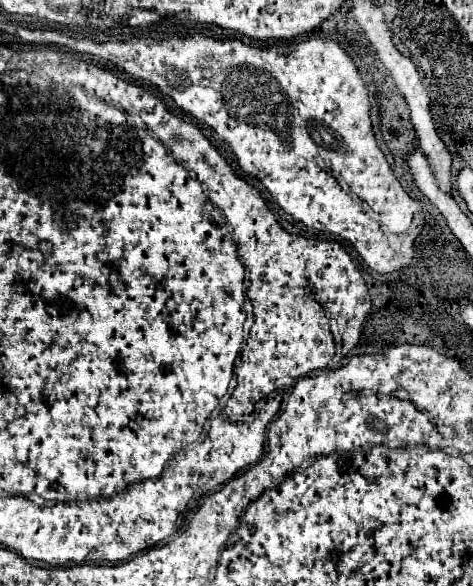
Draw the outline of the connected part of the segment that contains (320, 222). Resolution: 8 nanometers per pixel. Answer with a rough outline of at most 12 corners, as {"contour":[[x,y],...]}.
{"contour":[[73,40],[379,274],[425,226],[339,42]]}

